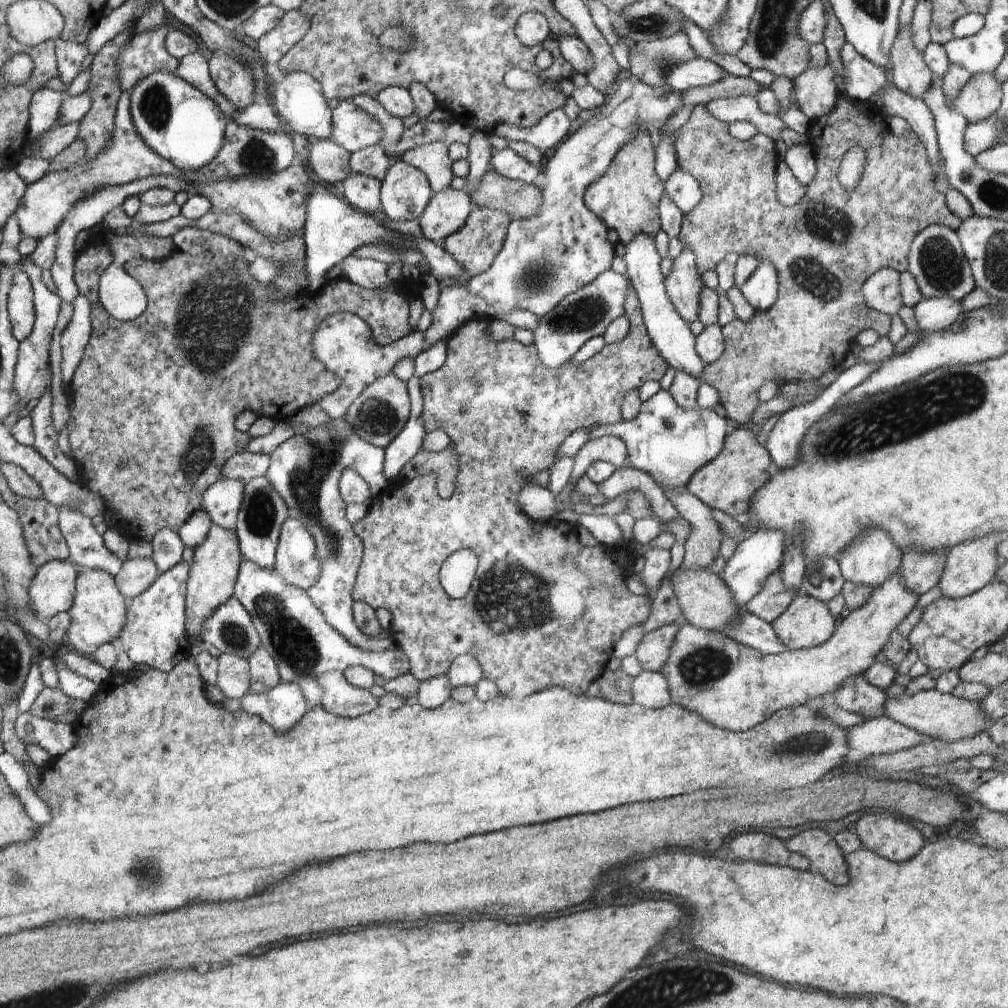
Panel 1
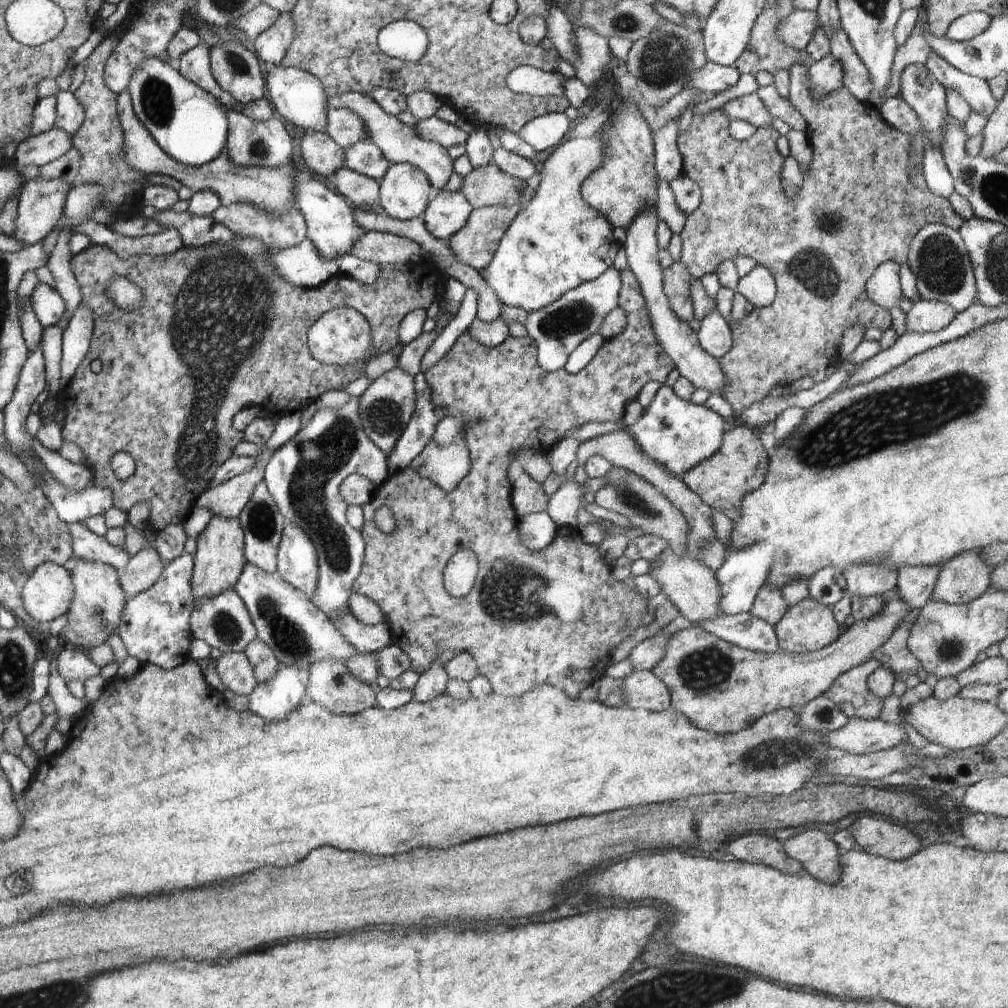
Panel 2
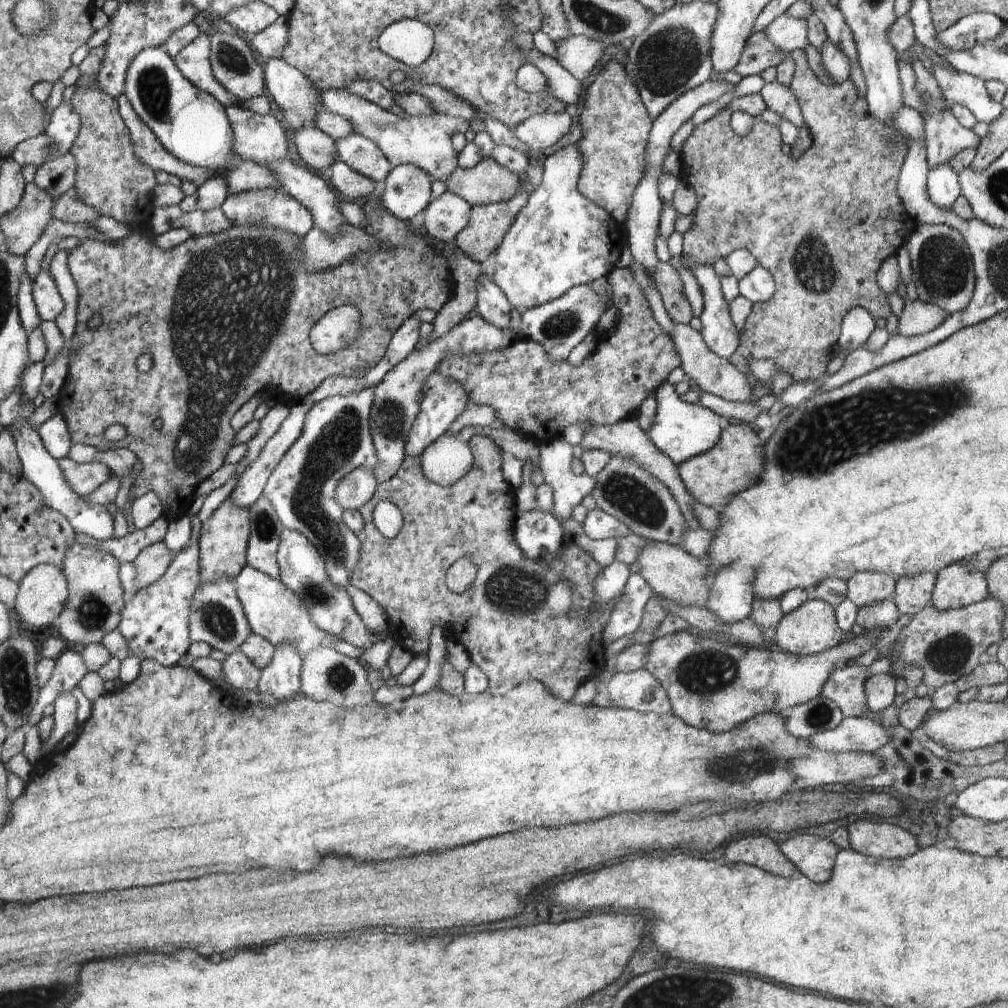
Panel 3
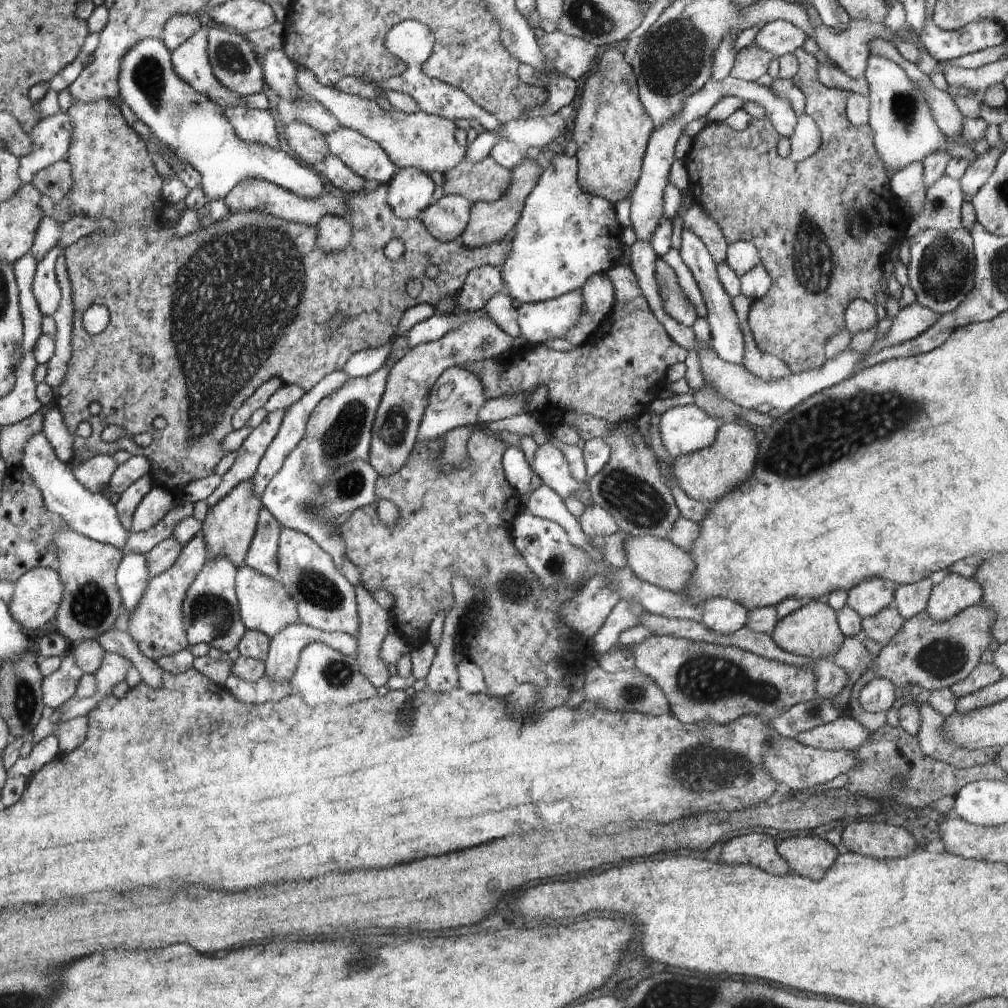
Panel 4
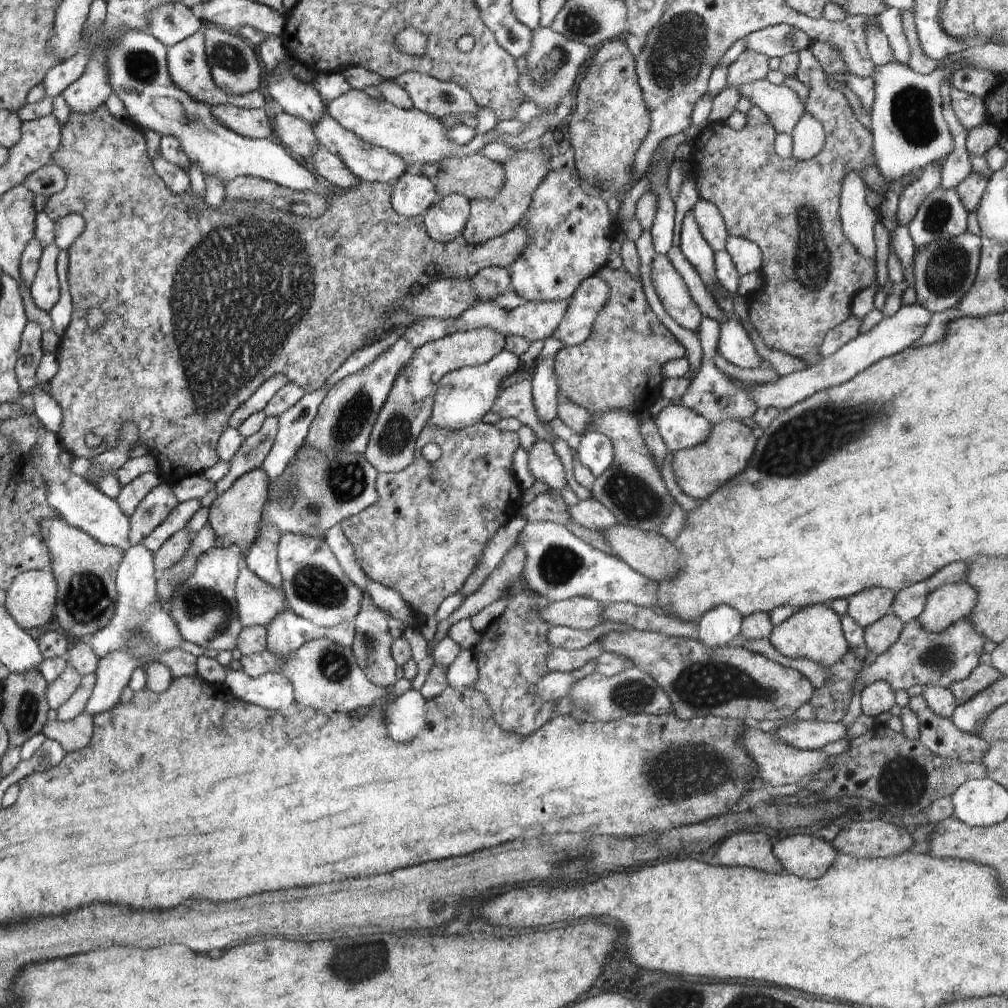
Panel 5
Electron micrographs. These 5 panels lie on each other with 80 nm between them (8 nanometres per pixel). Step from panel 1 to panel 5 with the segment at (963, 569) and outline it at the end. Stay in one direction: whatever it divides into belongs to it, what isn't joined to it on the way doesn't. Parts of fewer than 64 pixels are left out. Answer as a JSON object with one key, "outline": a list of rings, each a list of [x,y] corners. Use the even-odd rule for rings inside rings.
{"outline":[[[966,581],[944,583],[929,593],[924,610],[917,619],[927,631],[939,633],[947,626],[958,622],[962,617],[970,616],[972,609],[976,606],[977,596],[977,590]]]}

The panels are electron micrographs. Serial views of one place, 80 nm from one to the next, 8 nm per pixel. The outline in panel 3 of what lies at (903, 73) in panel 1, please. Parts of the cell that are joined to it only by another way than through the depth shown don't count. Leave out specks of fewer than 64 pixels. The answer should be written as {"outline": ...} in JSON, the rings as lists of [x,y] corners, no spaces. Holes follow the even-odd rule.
{"outline":[[[915,59],[912,64],[913,71],[915,72],[917,88],[921,91],[925,102],[929,105],[929,109],[921,114],[924,123],[924,138],[927,150],[927,165],[929,169],[946,161],[954,158],[961,150],[967,148],[979,147],[981,138],[974,134],[974,131],[961,125],[956,117],[947,109],[947,102],[945,96],[942,94],[942,89],[937,83],[934,75],[931,75],[924,65]]]}

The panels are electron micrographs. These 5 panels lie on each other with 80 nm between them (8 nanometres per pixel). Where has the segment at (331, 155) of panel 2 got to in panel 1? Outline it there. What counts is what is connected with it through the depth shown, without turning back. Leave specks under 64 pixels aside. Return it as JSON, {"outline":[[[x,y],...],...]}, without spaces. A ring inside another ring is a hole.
{"outline":[[[310,139],[304,160],[321,181],[339,184],[350,174],[350,153],[332,139]]]}

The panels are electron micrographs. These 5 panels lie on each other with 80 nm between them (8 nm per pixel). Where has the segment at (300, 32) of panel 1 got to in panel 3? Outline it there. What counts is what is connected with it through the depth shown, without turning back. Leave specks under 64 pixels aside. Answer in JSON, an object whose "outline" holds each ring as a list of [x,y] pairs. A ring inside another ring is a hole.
{"outline":[[[279,15],[268,28],[252,38],[250,46],[265,60],[280,59],[288,41],[289,15]]]}

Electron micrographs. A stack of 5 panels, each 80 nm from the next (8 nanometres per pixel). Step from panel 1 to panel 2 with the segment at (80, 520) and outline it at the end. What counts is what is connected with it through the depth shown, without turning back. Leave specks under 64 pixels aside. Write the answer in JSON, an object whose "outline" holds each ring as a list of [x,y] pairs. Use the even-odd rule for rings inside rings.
{"outline":[[[82,522],[68,523],[72,534],[73,558],[82,558],[90,562],[102,562],[114,566],[119,572],[130,562],[130,554],[124,544],[112,546],[106,538],[90,532]]]}

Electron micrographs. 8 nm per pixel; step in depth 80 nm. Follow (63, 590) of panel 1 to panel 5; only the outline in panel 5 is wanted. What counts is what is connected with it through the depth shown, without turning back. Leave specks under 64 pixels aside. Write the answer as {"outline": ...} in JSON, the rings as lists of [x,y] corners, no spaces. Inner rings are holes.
{"outline":[[[29,570],[14,578],[4,606],[20,628],[34,630],[48,624],[56,597],[57,580],[53,572]]]}

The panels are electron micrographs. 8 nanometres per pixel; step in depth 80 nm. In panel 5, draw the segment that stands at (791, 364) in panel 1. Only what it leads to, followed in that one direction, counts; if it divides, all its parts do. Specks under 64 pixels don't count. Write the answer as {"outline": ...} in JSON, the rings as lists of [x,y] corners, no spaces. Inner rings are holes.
{"outline":[[[816,41],[810,48],[801,50],[798,54],[799,67],[794,77],[809,86],[805,112],[822,124],[825,130],[824,148],[810,160],[780,158],[775,151],[775,128],[766,114],[756,105],[752,105],[747,112],[746,126],[741,131],[732,130],[722,121],[711,122],[700,130],[692,142],[689,163],[700,198],[718,207],[729,236],[742,237],[761,248],[761,273],[765,285],[748,301],[753,327],[770,350],[799,358],[807,367],[811,367],[823,358],[821,346],[829,330],[842,324],[851,315],[854,297],[875,285],[875,264],[864,258],[845,237],[841,227],[839,204],[845,176],[851,171],[863,171],[866,166],[876,165],[877,158],[873,155],[871,130],[856,120],[846,97],[826,82],[827,74],[850,73],[841,53],[829,44]]]}

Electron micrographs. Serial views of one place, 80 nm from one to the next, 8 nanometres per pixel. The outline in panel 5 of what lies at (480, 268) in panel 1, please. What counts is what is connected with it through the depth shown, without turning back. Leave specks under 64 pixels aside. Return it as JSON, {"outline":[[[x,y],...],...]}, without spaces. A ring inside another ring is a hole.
{"outline":[[[525,145],[522,150],[515,149],[510,160],[502,166],[505,170],[504,186],[493,199],[474,199],[469,201],[469,217],[463,230],[464,240],[471,245],[481,245],[488,240],[502,236],[520,225],[528,210],[533,192],[551,169],[550,160],[555,148],[539,149],[536,145]]]}

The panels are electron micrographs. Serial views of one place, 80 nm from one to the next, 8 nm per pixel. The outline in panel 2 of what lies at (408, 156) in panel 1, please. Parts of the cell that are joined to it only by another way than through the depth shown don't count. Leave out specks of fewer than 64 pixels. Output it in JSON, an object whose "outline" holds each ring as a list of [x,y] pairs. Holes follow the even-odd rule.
{"outline":[[[350,92],[341,96],[328,97],[327,103],[334,109],[344,108],[355,113],[363,121],[370,141],[375,146],[378,146],[382,155],[391,164],[407,163],[417,167],[419,170],[422,170],[422,173],[426,174],[435,192],[444,190],[444,186],[446,186],[453,173],[453,161],[448,155],[448,150],[429,139],[422,139],[415,132],[415,126],[409,127],[404,125],[397,117],[388,115],[369,95]]]}

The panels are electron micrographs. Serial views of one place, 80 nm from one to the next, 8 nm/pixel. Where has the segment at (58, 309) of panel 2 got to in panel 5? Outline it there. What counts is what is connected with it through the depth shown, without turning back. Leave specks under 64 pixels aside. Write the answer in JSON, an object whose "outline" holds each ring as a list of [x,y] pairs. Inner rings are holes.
{"outline":[[[56,243],[48,245],[41,254],[30,293],[33,303],[49,313],[59,301],[61,288],[57,275],[57,258],[60,250]]]}

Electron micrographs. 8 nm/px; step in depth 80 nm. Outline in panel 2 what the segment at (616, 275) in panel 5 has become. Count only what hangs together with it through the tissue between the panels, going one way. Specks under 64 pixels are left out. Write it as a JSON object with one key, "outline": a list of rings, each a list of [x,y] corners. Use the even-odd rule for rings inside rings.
{"outline":[[[627,269],[620,273],[621,292],[619,295],[618,305],[619,308],[624,310],[627,326],[623,332],[614,339],[606,340],[602,342],[596,356],[591,362],[577,374],[569,374],[565,368],[553,371],[545,372],[537,364],[537,345],[529,338],[513,338],[510,337],[505,342],[502,342],[499,346],[488,347],[477,342],[468,331],[465,331],[460,338],[456,340],[456,343],[452,346],[452,349],[447,353],[447,356],[435,366],[432,366],[425,373],[425,380],[431,391],[431,398],[438,406],[438,416],[444,418],[446,416],[464,416],[464,432],[462,434],[468,451],[470,454],[470,470],[465,478],[462,478],[457,488],[454,488],[451,492],[444,492],[440,486],[437,486],[434,482],[427,479],[422,479],[414,468],[404,468],[399,472],[394,472],[389,476],[387,480],[384,480],[380,484],[379,488],[375,488],[375,494],[364,507],[362,507],[364,526],[360,530],[362,539],[365,543],[365,556],[364,562],[358,578],[354,580],[353,590],[356,590],[358,594],[364,594],[371,600],[374,600],[382,612],[388,616],[388,625],[390,628],[390,634],[393,639],[393,645],[402,648],[408,657],[410,658],[411,670],[418,672],[418,675],[422,672],[426,672],[430,668],[430,664],[438,662],[442,666],[446,667],[446,664],[456,656],[466,652],[470,654],[476,662],[477,670],[479,674],[482,674],[491,685],[492,693],[498,695],[520,695],[524,694],[526,690],[532,690],[534,686],[538,684],[546,684],[554,686],[554,688],[560,690],[563,694],[566,694],[568,698],[578,699],[578,695],[584,688],[587,688],[595,681],[600,680],[605,676],[607,667],[610,665],[611,656],[610,650],[614,646],[618,646],[622,640],[626,640],[640,624],[642,620],[642,614],[646,614],[646,606],[648,606],[648,600],[640,598],[634,590],[628,585],[627,582],[614,582],[612,576],[610,576],[611,565],[606,564],[602,560],[602,556],[598,554],[598,546],[591,546],[585,544],[579,535],[579,532],[574,527],[558,527],[556,536],[554,536],[554,542],[550,546],[546,546],[544,550],[538,550],[538,552],[530,551],[522,542],[520,542],[520,534],[518,534],[518,515],[514,511],[511,502],[511,493],[513,490],[512,475],[509,475],[513,463],[516,460],[511,461],[510,458],[513,455],[516,457],[518,450],[532,450],[532,452],[546,453],[554,444],[561,442],[566,436],[568,436],[574,429],[582,424],[587,423],[600,423],[606,422],[620,422],[623,420],[623,409],[626,401],[637,399],[643,386],[650,381],[656,381],[660,384],[665,384],[667,377],[672,370],[675,370],[674,362],[670,359],[665,351],[658,345],[658,340],[654,337],[652,328],[650,327],[650,320],[648,317],[648,310],[645,306],[643,294],[634,279],[633,273]],[[382,506],[388,506],[392,512],[394,512],[394,518],[398,522],[398,528],[394,528],[394,532],[386,534],[382,532],[380,528],[376,526],[374,522],[374,514],[378,508]],[[460,550],[472,550],[478,560],[478,577],[472,588],[472,591],[467,598],[458,599],[457,597],[450,596],[448,594],[448,588],[444,588],[443,584],[443,572],[448,564],[448,560],[460,552]]]}

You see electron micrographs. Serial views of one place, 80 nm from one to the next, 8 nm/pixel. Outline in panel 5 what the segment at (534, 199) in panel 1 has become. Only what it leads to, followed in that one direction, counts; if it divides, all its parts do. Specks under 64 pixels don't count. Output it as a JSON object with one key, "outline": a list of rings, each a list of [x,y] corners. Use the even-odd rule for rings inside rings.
{"outline":[[[480,152],[467,157],[452,157],[445,159],[439,165],[439,174],[432,178],[435,191],[440,198],[449,194],[459,194],[469,200],[493,199],[504,186],[505,170],[500,163],[487,159]]]}

